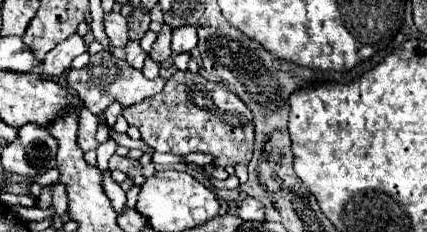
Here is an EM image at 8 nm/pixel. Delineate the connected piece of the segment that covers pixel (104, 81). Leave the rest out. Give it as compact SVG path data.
M99 51L97 55L91 55L91 61L83 69L79 69L79 71L71 69L67 75L67 83L79 95L81 103L91 113L97 115L97 113L105 111L113 101L121 103L123 107L133 107L133 105L141 103L145 97L159 93L165 85L165 79L163 77L147 79L147 77L143 77L143 73L139 69L131 67L127 61L115 59L111 55L111 51Z

